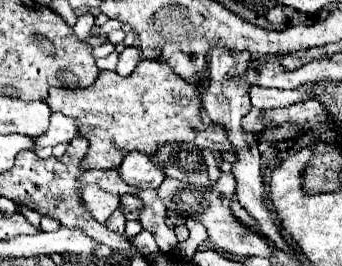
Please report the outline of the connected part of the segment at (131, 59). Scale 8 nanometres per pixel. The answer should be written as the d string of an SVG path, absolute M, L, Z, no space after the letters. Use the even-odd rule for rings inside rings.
M127 46L127 48L121 52L121 56L119 56L117 74L129 76L129 74L137 68L139 62L141 62L141 52L139 52L139 48L137 48L137 46Z

